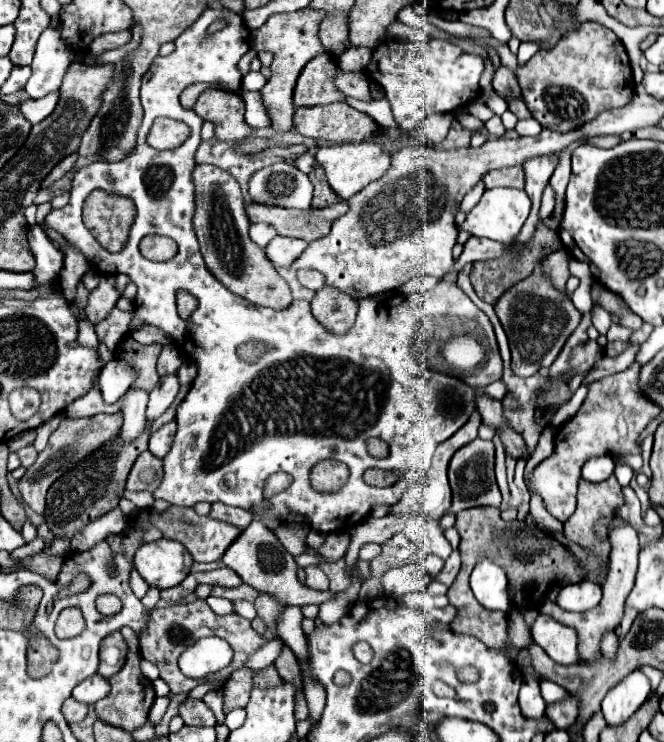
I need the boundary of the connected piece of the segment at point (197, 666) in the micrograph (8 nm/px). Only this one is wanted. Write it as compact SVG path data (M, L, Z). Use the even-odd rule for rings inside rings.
M204 638L186 648L178 660L180 670L188 678L202 680L224 670L232 662L232 648L220 638Z

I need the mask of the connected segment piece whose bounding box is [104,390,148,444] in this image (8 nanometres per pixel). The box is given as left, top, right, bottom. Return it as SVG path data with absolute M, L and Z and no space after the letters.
M130 390L124 400L116 402L112 406L104 404L104 412L122 412L124 414L122 432L118 434L124 444L134 442L144 432L146 404L148 404L148 394L144 390Z

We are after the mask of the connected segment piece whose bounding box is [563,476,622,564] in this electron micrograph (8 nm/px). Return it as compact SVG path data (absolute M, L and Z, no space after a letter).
M610 476L604 482L588 482L584 478L580 478L577 491L576 512L563 524L564 536L568 542L574 542L578 546L582 546L586 552L592 552L594 556L602 558L602 562L606 564L608 558L608 544L600 544L592 532L594 522L602 516L612 516L622 504L622 492L620 492L620 484L616 482L614 476Z

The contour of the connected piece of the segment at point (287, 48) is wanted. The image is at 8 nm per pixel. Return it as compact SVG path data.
M302 8L296 12L280 12L280 14L272 14L264 22L264 26L260 26L258 30L252 32L250 48L258 50L258 52L270 52L274 56L272 66L270 66L272 78L262 88L262 98L264 98L264 106L268 110L268 116L272 120L272 128L278 132L292 128L292 116L294 116L292 92L294 92L294 84L296 84L302 68L312 58L326 54L326 50L318 38L318 26L324 20L324 16L326 16L324 12L318 12L314 8Z

